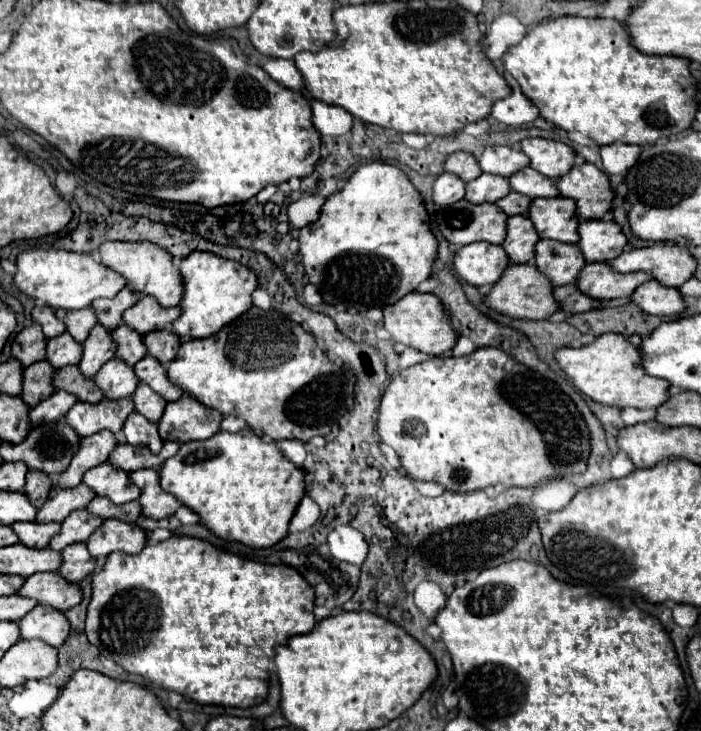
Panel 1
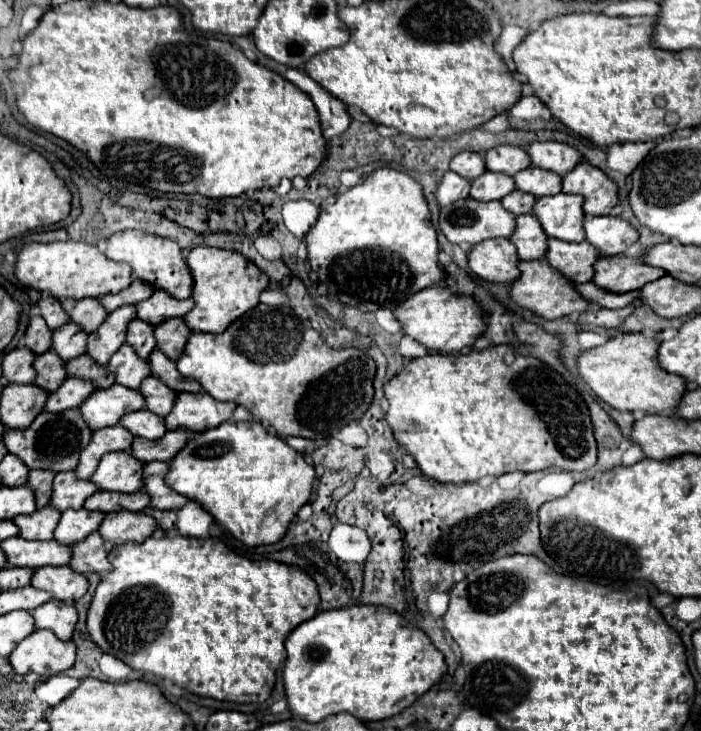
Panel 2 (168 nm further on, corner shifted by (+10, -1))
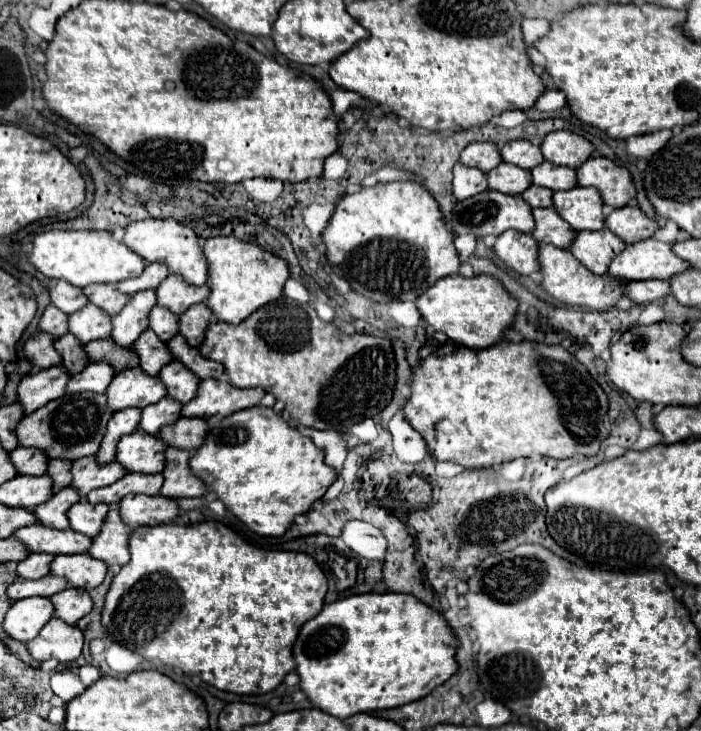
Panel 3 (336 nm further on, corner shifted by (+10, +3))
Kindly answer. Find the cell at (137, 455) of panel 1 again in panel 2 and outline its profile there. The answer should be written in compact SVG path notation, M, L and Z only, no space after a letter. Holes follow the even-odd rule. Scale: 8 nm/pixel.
M176 429L176 431L168 431L164 437L156 439L156 441L134 439L130 453L144 463L172 461L172 457L186 445L186 441L188 441L188 435L180 433L180 429Z

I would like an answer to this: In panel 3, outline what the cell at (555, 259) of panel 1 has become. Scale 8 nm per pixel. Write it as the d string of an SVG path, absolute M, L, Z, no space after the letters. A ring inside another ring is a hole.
M600 229L596 233L576 233L568 251L594 275L604 275L612 257L620 253L626 245L608 229Z

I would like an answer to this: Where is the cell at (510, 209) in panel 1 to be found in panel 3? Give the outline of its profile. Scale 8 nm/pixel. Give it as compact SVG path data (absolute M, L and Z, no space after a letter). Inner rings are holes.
M530 185L520 197L534 209L534 207L552 207L552 191L540 189L538 185Z

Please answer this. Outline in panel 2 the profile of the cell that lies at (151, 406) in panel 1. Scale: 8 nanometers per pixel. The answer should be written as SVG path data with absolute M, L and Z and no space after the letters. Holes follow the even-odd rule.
M156 377L144 379L140 385L140 393L146 397L146 409L160 415L160 417L166 417L172 411L172 405L178 395L178 393L172 393L168 389L168 385L164 385Z

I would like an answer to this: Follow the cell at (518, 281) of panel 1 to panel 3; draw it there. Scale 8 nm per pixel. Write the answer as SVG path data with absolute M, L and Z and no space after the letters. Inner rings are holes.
M542 245L538 251L538 263L540 263L540 287L554 299L558 299L564 305L582 305L590 307L596 311L604 311L612 307L620 297L622 297L622 283L616 277L600 275L596 277L594 273L588 273L566 249L556 249L554 245Z

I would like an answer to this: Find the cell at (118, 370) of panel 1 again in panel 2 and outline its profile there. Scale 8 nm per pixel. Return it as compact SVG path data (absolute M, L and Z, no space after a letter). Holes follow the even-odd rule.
M122 345L110 359L108 369L112 373L116 373L116 383L128 385L132 389L140 387L140 381L148 375L152 375L152 371L148 369L148 361L142 359L130 345Z

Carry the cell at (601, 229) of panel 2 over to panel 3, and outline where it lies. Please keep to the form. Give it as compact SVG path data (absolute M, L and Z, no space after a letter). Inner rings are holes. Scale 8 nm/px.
M620 207L606 215L606 227L624 243L636 243L652 237L658 229L654 219L648 219L638 207Z

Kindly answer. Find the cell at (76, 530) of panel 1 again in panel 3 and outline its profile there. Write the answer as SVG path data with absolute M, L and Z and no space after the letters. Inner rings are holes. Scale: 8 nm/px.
M80 499L74 503L66 517L70 523L70 529L76 529L82 535L94 537L100 531L100 525L104 523L104 517L108 513L108 505L90 505L86 499Z

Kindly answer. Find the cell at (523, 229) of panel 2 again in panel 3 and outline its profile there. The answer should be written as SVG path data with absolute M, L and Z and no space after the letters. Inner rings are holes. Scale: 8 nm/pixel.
M550 207L550 209L534 209L532 211L534 215L534 231L532 231L532 237L536 239L538 245L546 245L546 243L552 243L554 247L562 247L566 249L570 243L572 243L572 229L568 229L568 225L564 225L560 221L560 217L556 217L556 211Z

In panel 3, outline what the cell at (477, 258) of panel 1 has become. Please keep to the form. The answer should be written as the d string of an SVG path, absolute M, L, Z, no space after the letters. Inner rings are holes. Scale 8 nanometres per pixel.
M504 231L496 237L494 243L496 257L514 273L518 275L530 275L538 271L536 265L536 241L532 241L530 233L520 231Z

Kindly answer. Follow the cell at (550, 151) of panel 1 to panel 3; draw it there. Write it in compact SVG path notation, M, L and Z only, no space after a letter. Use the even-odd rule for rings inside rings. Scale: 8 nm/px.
M554 131L554 133L548 133L544 137L540 151L542 151L544 159L554 163L554 165L578 169L592 155L594 145L576 133Z

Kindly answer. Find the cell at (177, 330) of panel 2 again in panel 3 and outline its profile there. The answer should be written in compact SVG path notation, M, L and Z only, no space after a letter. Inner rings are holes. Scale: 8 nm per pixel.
M204 303L192 305L178 317L178 333L186 337L190 347L200 347L210 319L212 319L212 313L208 313Z

